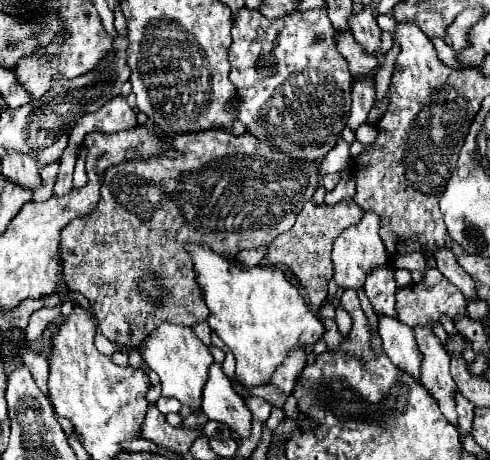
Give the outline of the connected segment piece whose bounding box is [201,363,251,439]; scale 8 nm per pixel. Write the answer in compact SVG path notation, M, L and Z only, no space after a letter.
M213 363L209 369L209 381L207 389L203 389L201 409L209 419L229 425L239 439L251 437L251 411L233 391L229 377L223 373L219 363Z

